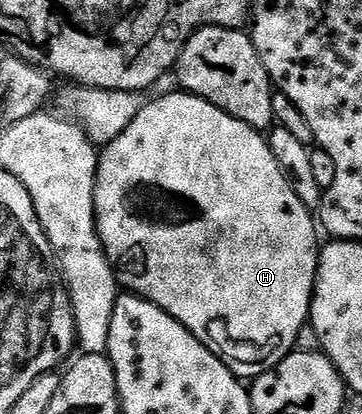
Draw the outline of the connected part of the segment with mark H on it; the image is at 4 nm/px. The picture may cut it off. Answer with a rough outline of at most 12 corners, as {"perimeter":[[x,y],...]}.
{"perimeter":[[186,91],[99,154],[120,286],[240,379],[321,248],[260,130]]}

